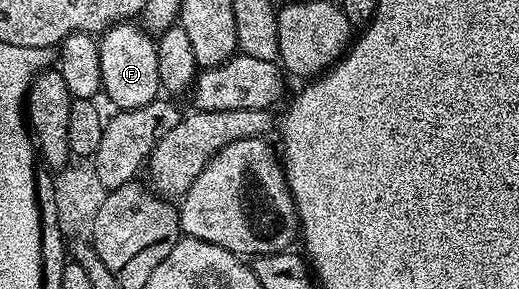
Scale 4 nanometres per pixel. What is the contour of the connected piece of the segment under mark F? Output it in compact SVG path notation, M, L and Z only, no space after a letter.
M121 20L108 27L98 38L102 64L102 94L113 102L116 110L142 108L162 94L158 80L158 52L153 35L145 32L139 25L132 25L136 24Z

